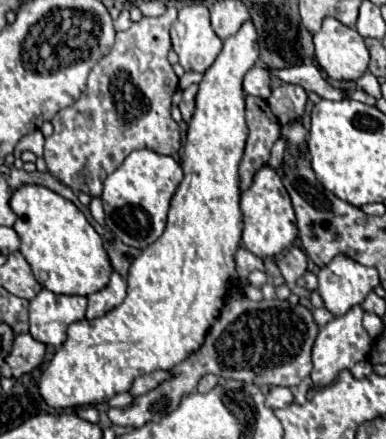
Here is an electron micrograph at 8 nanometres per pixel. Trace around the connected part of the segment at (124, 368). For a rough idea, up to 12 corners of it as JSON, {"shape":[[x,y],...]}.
{"shape":[[246,20],[204,72],[164,234],[40,378],[52,408],[198,350],[242,212]]}

